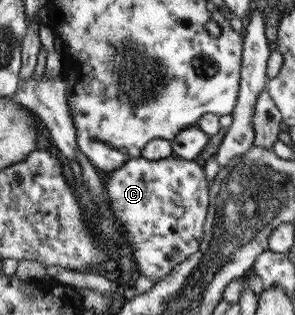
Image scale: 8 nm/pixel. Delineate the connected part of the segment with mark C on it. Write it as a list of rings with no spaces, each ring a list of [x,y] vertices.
[[[142,155],[128,160],[122,168],[108,172],[105,183],[107,195],[112,201],[116,224],[122,227],[122,236],[128,239],[134,249],[136,263],[141,275],[156,284],[163,280],[180,262],[187,261],[199,250],[203,238],[203,227],[209,210],[209,184],[206,172],[195,160],[184,160],[176,156],[150,160]]]

